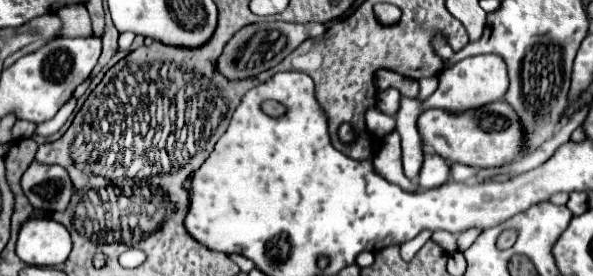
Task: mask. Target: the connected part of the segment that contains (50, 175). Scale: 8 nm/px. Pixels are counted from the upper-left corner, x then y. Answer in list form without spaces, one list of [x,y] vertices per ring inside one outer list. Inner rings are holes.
[[[34,161],[22,175],[22,189],[34,209],[44,213],[64,211],[74,195],[74,183],[62,165]]]

